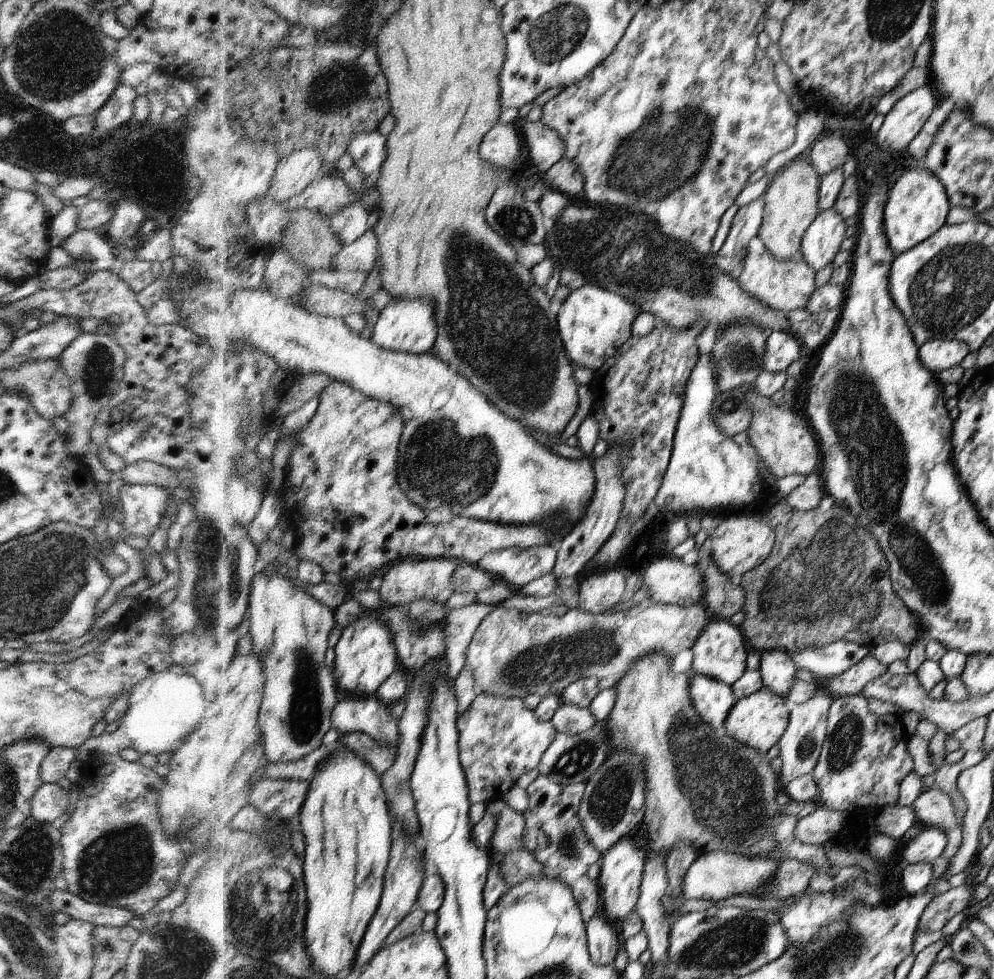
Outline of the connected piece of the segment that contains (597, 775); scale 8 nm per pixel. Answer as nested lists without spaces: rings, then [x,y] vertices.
[[[614,751],[606,757],[602,766],[587,780],[582,800],[577,808],[582,830],[587,841],[601,854],[615,842],[637,831],[644,816],[644,772],[640,768],[642,758],[626,751]]]

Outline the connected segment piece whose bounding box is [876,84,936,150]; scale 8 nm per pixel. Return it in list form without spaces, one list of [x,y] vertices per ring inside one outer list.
[[[928,84],[903,96],[885,116],[876,140],[882,148],[902,150],[920,132],[936,106]]]

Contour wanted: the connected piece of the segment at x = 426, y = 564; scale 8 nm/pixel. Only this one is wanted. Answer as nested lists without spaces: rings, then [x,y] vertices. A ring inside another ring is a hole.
[[[405,558],[392,564],[383,574],[383,585],[379,592],[386,603],[399,605],[402,603],[416,602],[418,599],[428,598],[437,601],[447,601],[454,594],[453,576],[460,564],[460,560],[416,559]]]

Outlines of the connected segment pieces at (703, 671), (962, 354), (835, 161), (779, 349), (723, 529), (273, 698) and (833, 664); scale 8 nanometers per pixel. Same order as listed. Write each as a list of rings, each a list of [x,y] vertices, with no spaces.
[[[711,616],[691,649],[693,674],[704,675],[732,686],[746,670],[749,647],[740,627],[732,625],[727,619]]]
[[[958,339],[928,341],[920,347],[921,363],[931,373],[940,374],[959,365],[971,350],[969,343]]]
[[[839,133],[822,136],[808,150],[807,159],[817,169],[822,179],[833,170],[841,168],[850,157],[850,150]]]
[[[774,331],[767,340],[764,370],[773,373],[785,372],[792,362],[800,358],[801,351],[802,344],[792,333]]]
[[[730,516],[712,532],[711,558],[720,571],[729,574],[736,581],[741,581],[744,572],[760,566],[773,552],[774,533],[766,522],[758,522],[754,516]]]
[[[261,572],[256,575],[256,578],[253,582],[253,593],[251,594],[251,606],[248,608],[251,618],[251,637],[253,638],[255,647],[254,652],[264,660],[265,666],[265,675],[267,678],[266,681],[266,700],[263,702],[262,707],[262,718],[258,719],[258,736],[263,741],[265,752],[269,762],[277,765],[278,763],[288,762],[288,761],[299,761],[304,757],[307,757],[309,754],[312,754],[315,750],[318,750],[322,747],[322,742],[324,742],[324,736],[330,732],[333,728],[333,716],[334,711],[338,706],[338,703],[341,701],[341,692],[340,686],[338,685],[337,675],[334,667],[328,666],[328,650],[330,650],[330,636],[336,628],[337,622],[337,613],[333,608],[326,606],[323,602],[320,602],[317,598],[314,598],[312,594],[304,592],[292,584],[292,580],[288,580],[286,576],[281,575],[272,575],[264,576]]]
[[[839,639],[819,649],[808,649],[792,655],[794,664],[809,670],[817,681],[838,676],[856,662],[870,654],[870,648],[862,643]]]

